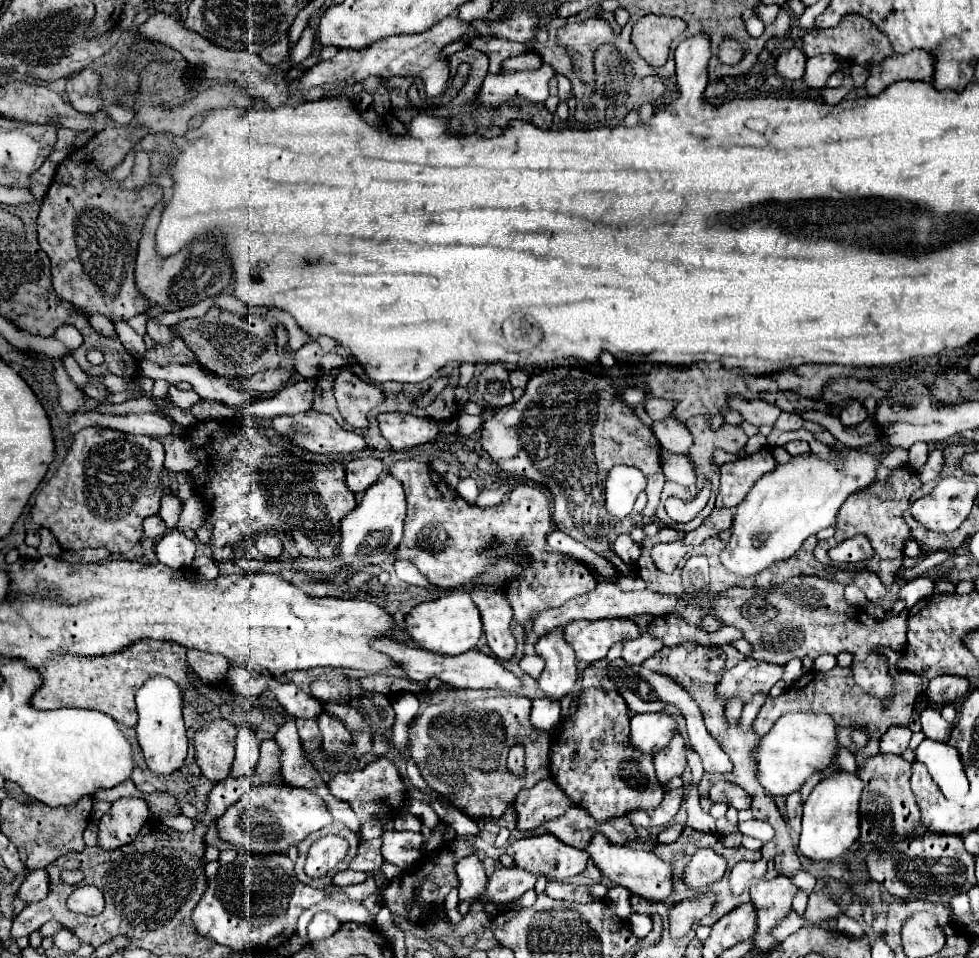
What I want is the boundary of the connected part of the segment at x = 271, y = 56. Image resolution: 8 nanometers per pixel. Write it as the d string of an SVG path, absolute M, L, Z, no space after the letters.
M284 33L276 45L266 47L260 55L262 55L262 57L264 57L264 61L266 61L266 63L270 63L270 65L280 65L280 63L284 63L284 61L288 59L288 55L290 55L288 33Z

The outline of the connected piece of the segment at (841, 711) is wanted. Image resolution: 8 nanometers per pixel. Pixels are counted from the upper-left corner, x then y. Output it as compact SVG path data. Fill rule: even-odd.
M836 665L832 671L826 671L826 673L820 673L820 671L808 671L808 673L804 673L804 675L802 675L796 683L792 683L780 697L776 697L776 699L770 697L770 699L760 707L758 717L756 717L756 723L754 723L754 731L756 731L758 735L768 733L768 729L772 727L772 723L774 723L780 715L784 715L784 713L788 713L788 711L818 711L818 713L826 713L826 715L830 715L830 717L836 721L836 725L840 723L840 725L846 727L846 729L852 727L852 725L866 725L866 727L868 727L868 742L866 745L863 748L856 747L856 745L850 745L850 747L848 747L848 749L854 753L858 767L864 765L870 757L879 753L880 737L882 737L892 725L908 725L908 723L910 723L910 717L912 717L912 711L914 711L914 703L916 703L916 699L924 693L926 687L924 687L924 681L922 681L918 675L914 675L914 673L910 673L910 671L899 672L894 669L894 671L892 671L892 677L896 679L896 687L894 687L896 697L894 697L892 705L890 705L888 709L884 709L882 703L880 703L878 699L872 701L874 697L870 697L868 693L864 693L864 689L854 683L854 679L852 679L852 683L848 683L848 677L852 679L850 669L840 667L840 665Z

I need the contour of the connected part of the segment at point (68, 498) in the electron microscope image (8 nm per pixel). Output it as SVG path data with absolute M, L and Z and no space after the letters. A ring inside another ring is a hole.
M84 427L74 435L70 451L36 495L32 519L48 527L64 551L106 547L110 553L126 553L140 541L142 521L160 511L162 471L164 447L158 439Z

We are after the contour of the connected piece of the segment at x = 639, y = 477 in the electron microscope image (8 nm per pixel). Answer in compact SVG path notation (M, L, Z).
M616 465L606 477L606 509L614 519L626 517L636 497L646 489L646 477L640 469Z

